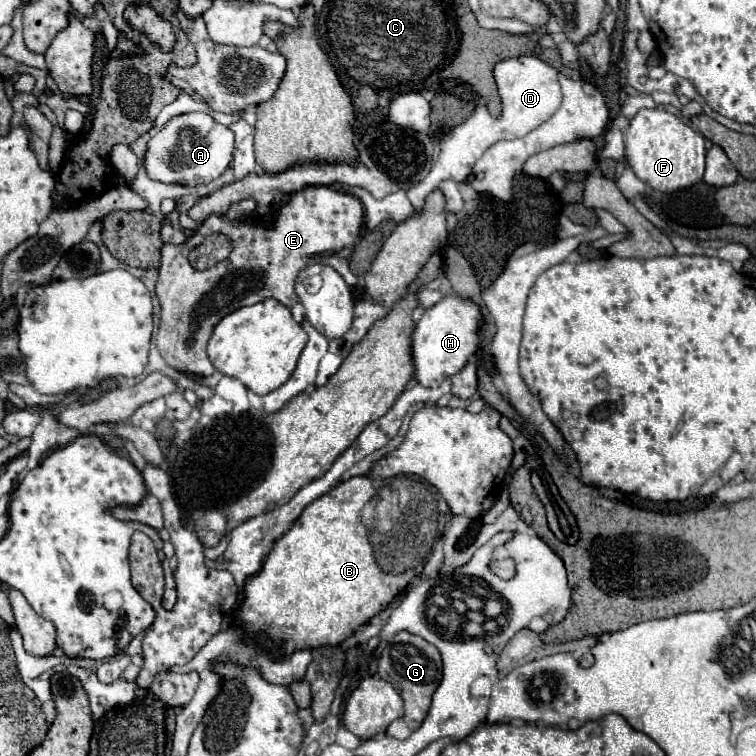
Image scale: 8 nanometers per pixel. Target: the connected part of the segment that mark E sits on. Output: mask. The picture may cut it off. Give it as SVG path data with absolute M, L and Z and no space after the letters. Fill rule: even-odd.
M314 187L298 191L280 209L272 229L256 225L250 211L256 209L252 199L232 205L224 215L208 217L202 227L182 245L164 245L158 267L156 295L162 307L160 331L156 345L160 355L176 371L194 375L212 375L214 365L206 355L206 343L214 325L228 313L264 301L268 297L278 299L286 307L298 303L294 293L294 281L306 267L312 255L336 253L348 257L364 225L364 207L358 197L336 191L334 187ZM210 233L224 233L232 241L232 253L206 271L198 271L190 265L188 253L198 247Z

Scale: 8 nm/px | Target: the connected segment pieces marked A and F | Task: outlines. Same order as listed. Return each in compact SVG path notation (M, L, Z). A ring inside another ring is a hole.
M208 113L176 115L148 141L146 175L166 185L210 183L232 165L234 151L234 131L208 117Z
M642 109L630 121L630 127L624 133L626 161L646 185L654 191L672 193L678 189L692 187L704 175L706 164L706 139L686 125L676 115L664 109Z

